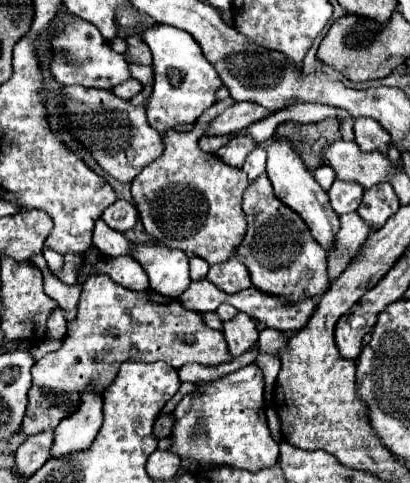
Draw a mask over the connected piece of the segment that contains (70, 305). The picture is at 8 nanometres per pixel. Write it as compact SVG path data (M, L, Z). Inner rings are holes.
M42 254L33 257L33 263L43 273L43 288L45 294L51 296L65 312L67 312L67 320L71 320L71 316L77 310L77 300L79 300L79 292L81 292L81 280L75 286L67 286L63 282L59 282L51 272L49 272L46 260Z

